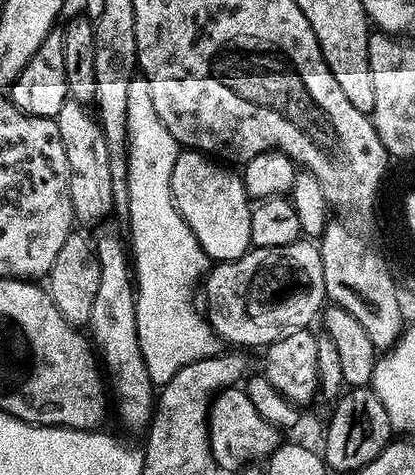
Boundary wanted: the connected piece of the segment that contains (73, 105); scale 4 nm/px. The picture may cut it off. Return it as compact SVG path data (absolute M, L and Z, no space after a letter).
M68 99L54 119L65 147L66 195L74 220L78 224L80 221L83 225L95 225L110 218L113 213L113 177L109 175L109 143L105 143L105 131L101 131L98 116L84 102Z

